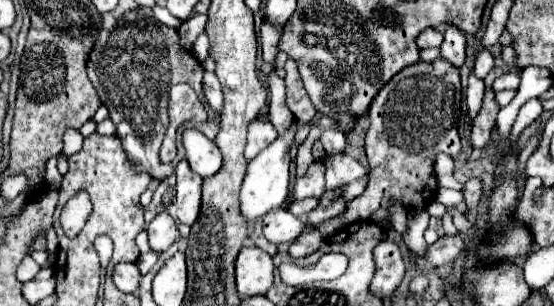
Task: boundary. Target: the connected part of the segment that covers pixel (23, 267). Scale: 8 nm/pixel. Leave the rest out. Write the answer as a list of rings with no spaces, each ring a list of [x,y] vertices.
[[[25,256],[23,262],[21,262],[19,268],[17,268],[17,280],[25,284],[25,282],[33,280],[33,276],[35,276],[39,270],[41,270],[41,268],[35,264],[35,260],[33,260],[31,256]]]

